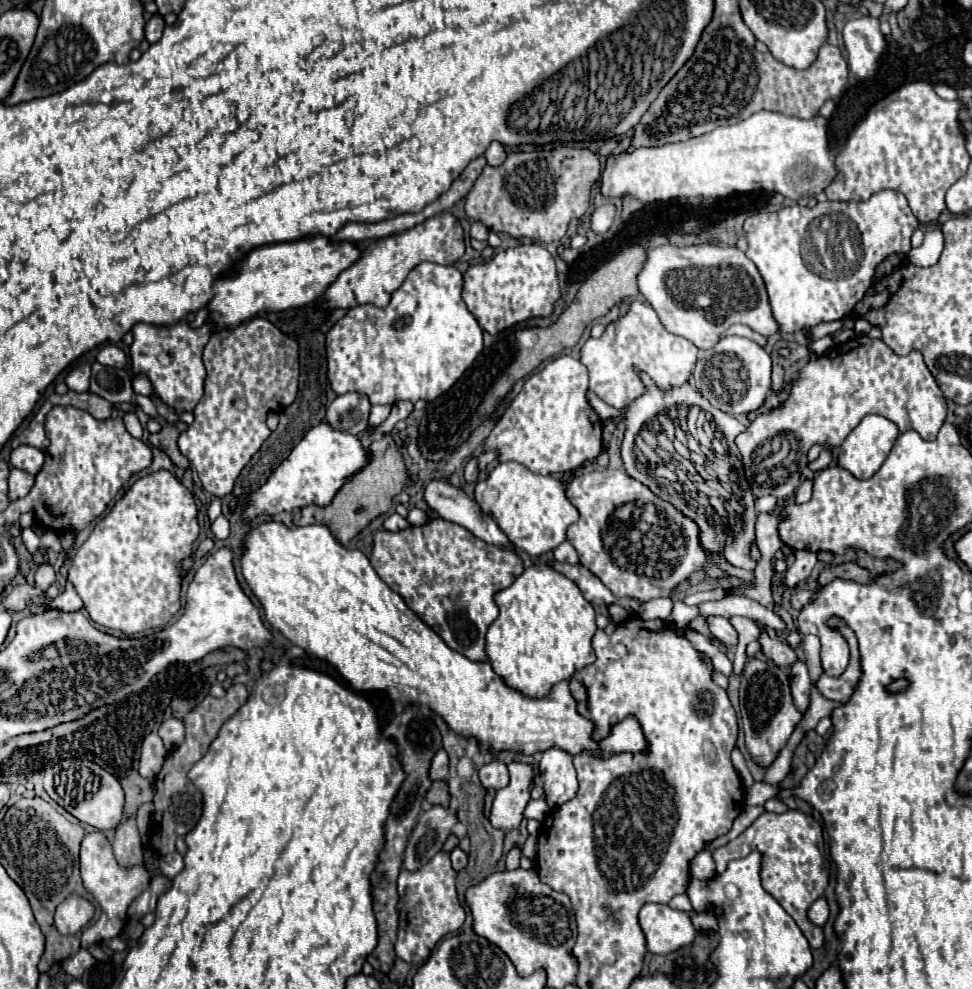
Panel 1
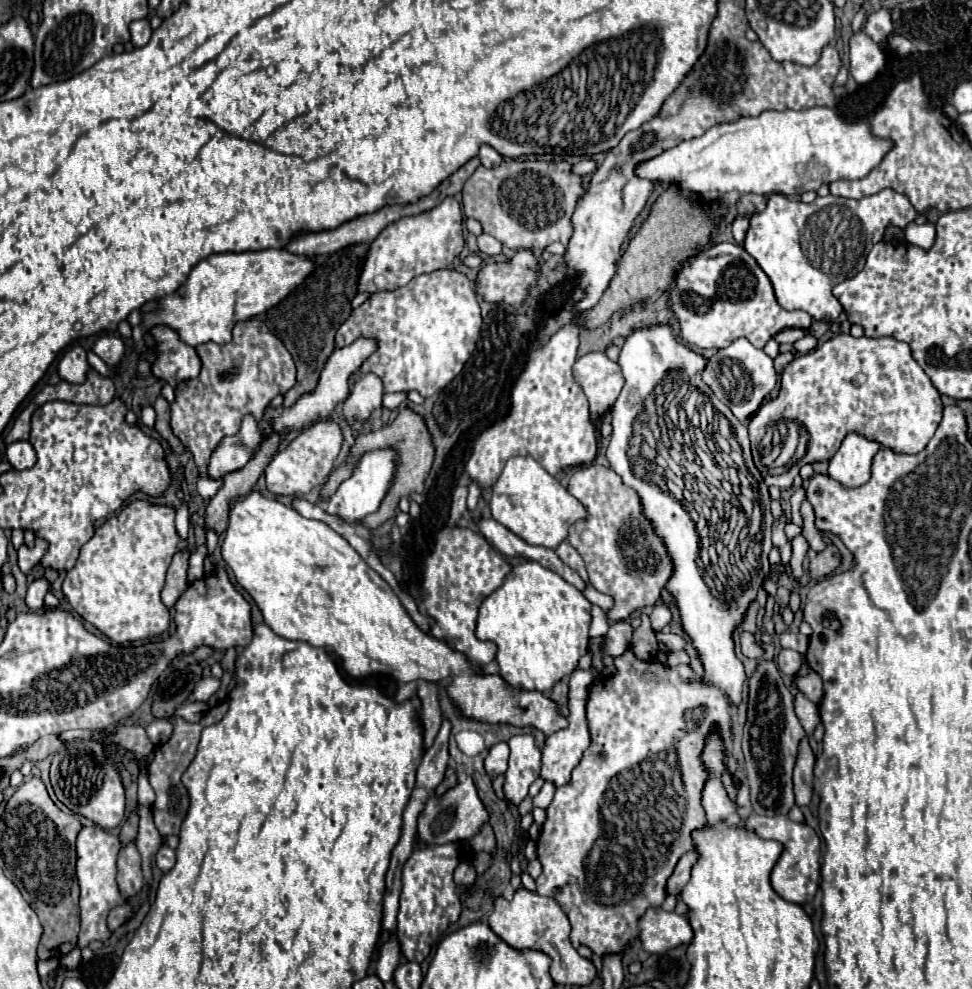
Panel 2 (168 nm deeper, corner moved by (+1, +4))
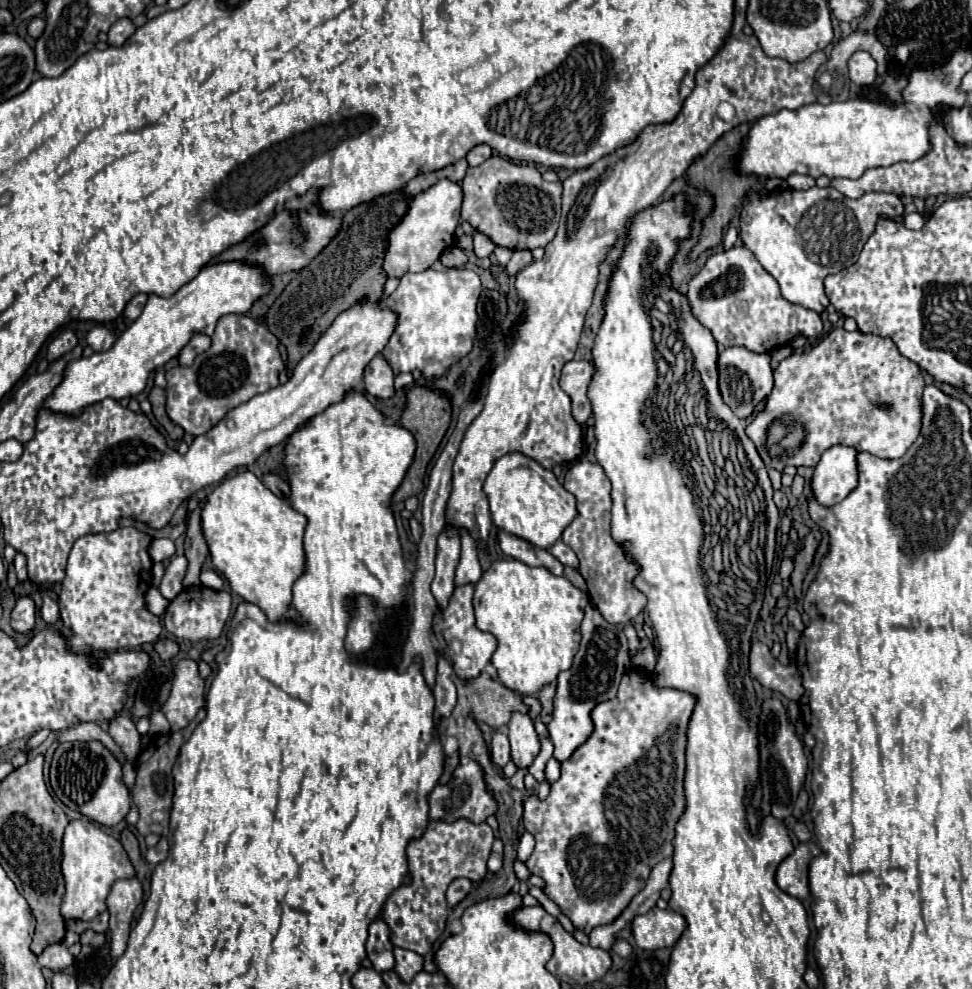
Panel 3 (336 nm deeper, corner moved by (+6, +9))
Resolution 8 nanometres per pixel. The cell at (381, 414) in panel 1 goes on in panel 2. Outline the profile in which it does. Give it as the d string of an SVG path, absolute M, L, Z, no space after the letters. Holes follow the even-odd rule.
M386 393L382 399L382 407L396 409L402 401L406 401L406 393Z

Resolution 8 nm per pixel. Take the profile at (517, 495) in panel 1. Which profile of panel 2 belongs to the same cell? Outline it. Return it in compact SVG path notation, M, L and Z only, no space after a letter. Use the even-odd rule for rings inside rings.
M510 457L500 473L498 481L492 485L490 495L492 517L516 533L530 545L540 545L556 549L566 537L570 525L586 517L584 505L574 499L548 471L540 467L532 457Z

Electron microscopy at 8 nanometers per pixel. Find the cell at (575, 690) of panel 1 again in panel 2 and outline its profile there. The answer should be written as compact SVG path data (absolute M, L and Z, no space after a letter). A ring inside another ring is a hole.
M562 679L560 683L556 683L550 697L558 703L558 711L566 717L568 715L568 679Z

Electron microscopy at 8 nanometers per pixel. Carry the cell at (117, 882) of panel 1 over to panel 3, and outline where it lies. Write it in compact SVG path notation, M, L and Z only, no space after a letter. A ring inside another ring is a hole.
M71 820L63 834L61 846L61 872L65 878L65 894L61 902L61 914L65 920L91 920L97 914L107 910L107 894L119 878L135 876L133 864L129 864L129 856L121 842L99 826L87 820Z

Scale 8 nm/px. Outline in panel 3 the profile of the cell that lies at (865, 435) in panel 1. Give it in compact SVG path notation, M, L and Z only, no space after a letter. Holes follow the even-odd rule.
M833 446L823 452L811 478L815 502L821 506L839 504L857 486L857 450Z

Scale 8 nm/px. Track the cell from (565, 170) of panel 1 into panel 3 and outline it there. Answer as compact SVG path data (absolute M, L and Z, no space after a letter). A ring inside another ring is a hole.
M491 156L481 166L469 168L461 186L465 194L461 218L489 236L493 244L511 250L533 250L545 248L555 238L563 186L561 182L545 182L535 166Z

